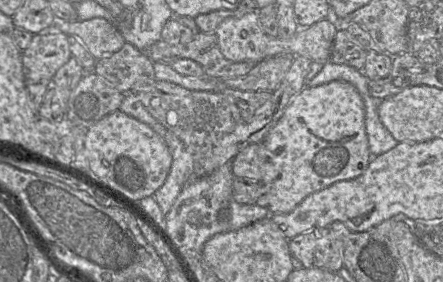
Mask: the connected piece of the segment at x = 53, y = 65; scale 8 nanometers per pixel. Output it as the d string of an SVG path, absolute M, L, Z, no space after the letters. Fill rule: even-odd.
M39 33L22 52L23 73L27 85L50 83L56 72L72 57L68 36L64 33Z

